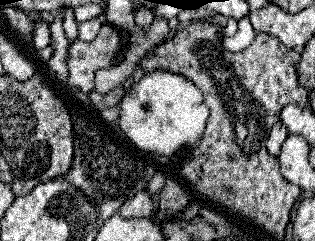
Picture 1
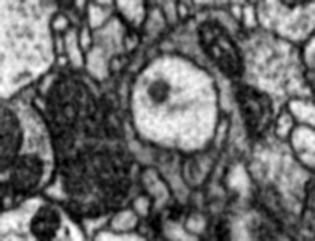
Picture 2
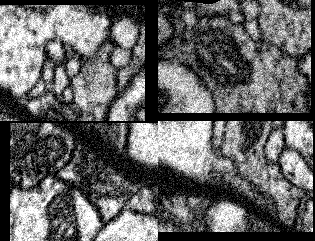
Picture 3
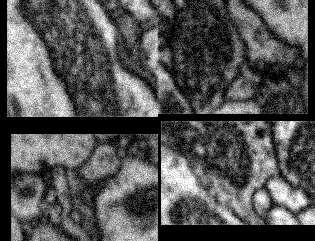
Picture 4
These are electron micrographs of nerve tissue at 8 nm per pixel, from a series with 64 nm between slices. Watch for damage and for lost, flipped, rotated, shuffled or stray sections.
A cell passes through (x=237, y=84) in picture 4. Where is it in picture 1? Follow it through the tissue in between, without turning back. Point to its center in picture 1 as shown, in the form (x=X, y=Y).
(x=141, y=206)

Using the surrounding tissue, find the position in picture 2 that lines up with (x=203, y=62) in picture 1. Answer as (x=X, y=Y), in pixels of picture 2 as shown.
(x=212, y=51)

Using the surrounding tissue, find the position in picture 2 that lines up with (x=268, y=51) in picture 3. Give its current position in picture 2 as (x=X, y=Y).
(x=266, y=36)

